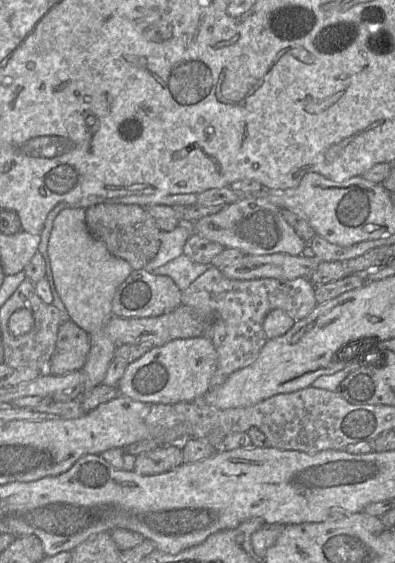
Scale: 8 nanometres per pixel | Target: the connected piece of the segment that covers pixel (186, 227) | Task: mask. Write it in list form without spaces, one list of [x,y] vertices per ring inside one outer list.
[[[180,221],[171,231],[160,230],[160,248],[155,257],[147,263],[144,270],[153,272],[158,267],[183,254],[183,247],[188,238],[193,234],[191,221]]]

